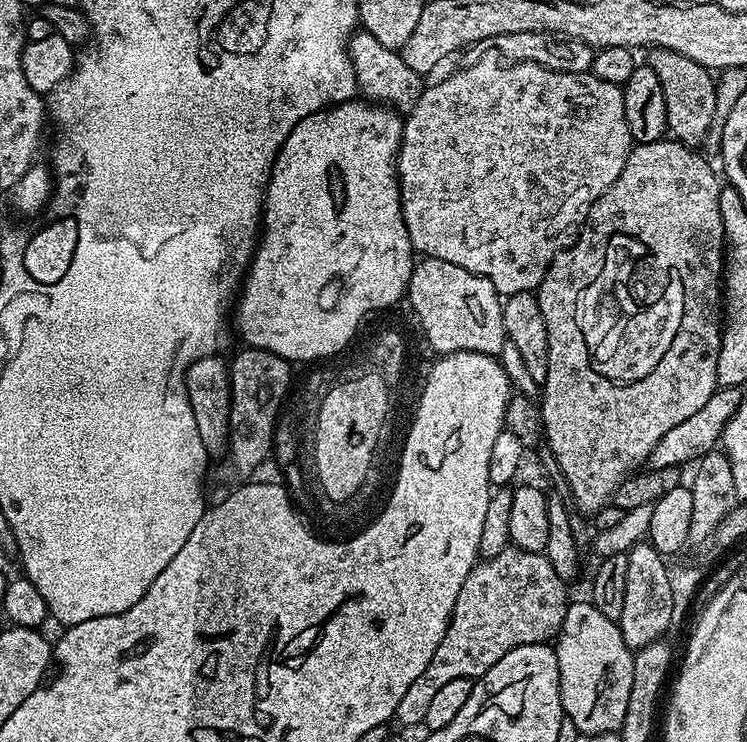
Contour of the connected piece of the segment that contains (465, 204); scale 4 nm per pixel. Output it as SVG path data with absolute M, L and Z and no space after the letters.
M484 56L474 61L469 68L460 68L453 76L437 84L429 83L403 121L400 142L409 148L408 168L401 167L398 172L400 209L413 249L417 253L424 252L420 254L425 257L433 256L442 262L454 262L454 266L462 266L486 278L504 298L520 291L535 293L539 289L554 257L575 241L588 218L588 211L618 178L618 174L622 174L622 166L626 166L626 158L634 147L630 128L624 121L624 90L621 85L611 84L588 72L556 72L532 60L507 63Z

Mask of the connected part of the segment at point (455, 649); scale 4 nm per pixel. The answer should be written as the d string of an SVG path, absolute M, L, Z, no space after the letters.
M509 546L489 560L481 559L466 582L462 582L446 634L438 650L434 650L430 666L418 674L414 686L410 686L402 702L398 702L395 719L404 724L423 725L430 698L434 698L446 682L484 676L494 662L506 658L506 654L518 646L548 644L566 618L570 603L568 588L544 554Z

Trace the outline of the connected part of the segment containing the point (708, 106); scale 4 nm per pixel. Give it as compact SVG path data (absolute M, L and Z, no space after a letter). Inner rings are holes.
M666 48L647 49L647 67L654 70L662 84L662 93L666 102L667 135L681 144L700 146L705 137L713 131L712 123L717 123L716 83L713 73L698 62L678 54L678 50ZM698 144L698 145L696 145Z

